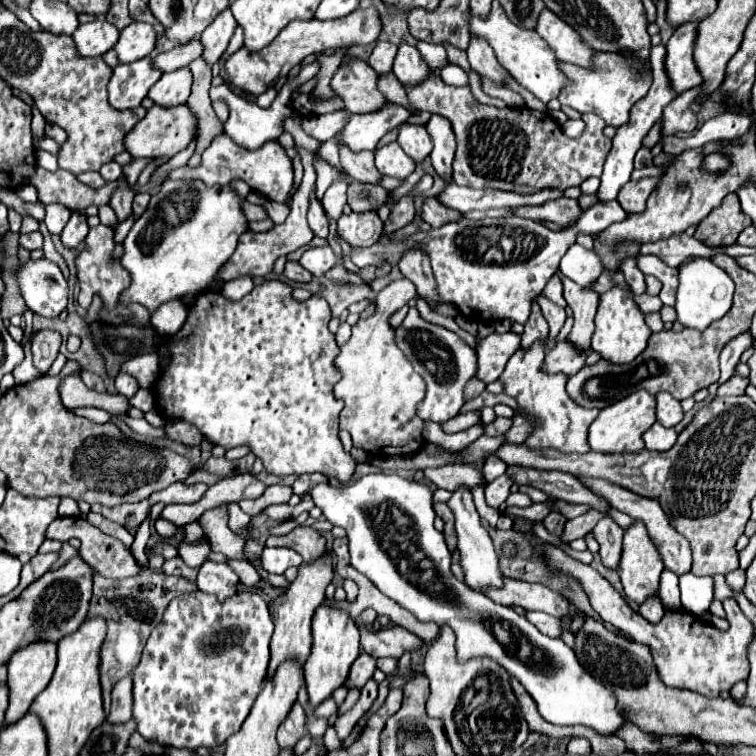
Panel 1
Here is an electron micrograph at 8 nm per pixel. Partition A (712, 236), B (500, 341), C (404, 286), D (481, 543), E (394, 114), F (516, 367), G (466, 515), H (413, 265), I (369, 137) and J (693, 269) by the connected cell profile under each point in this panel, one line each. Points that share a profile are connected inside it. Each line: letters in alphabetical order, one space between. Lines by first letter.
A
B
C
D G
E I
F
H
J

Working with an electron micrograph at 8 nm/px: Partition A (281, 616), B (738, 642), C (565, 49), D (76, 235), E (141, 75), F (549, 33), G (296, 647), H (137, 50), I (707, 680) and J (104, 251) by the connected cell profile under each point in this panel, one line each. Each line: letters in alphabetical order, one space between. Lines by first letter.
A G
B I
C F
D
E
H
J

